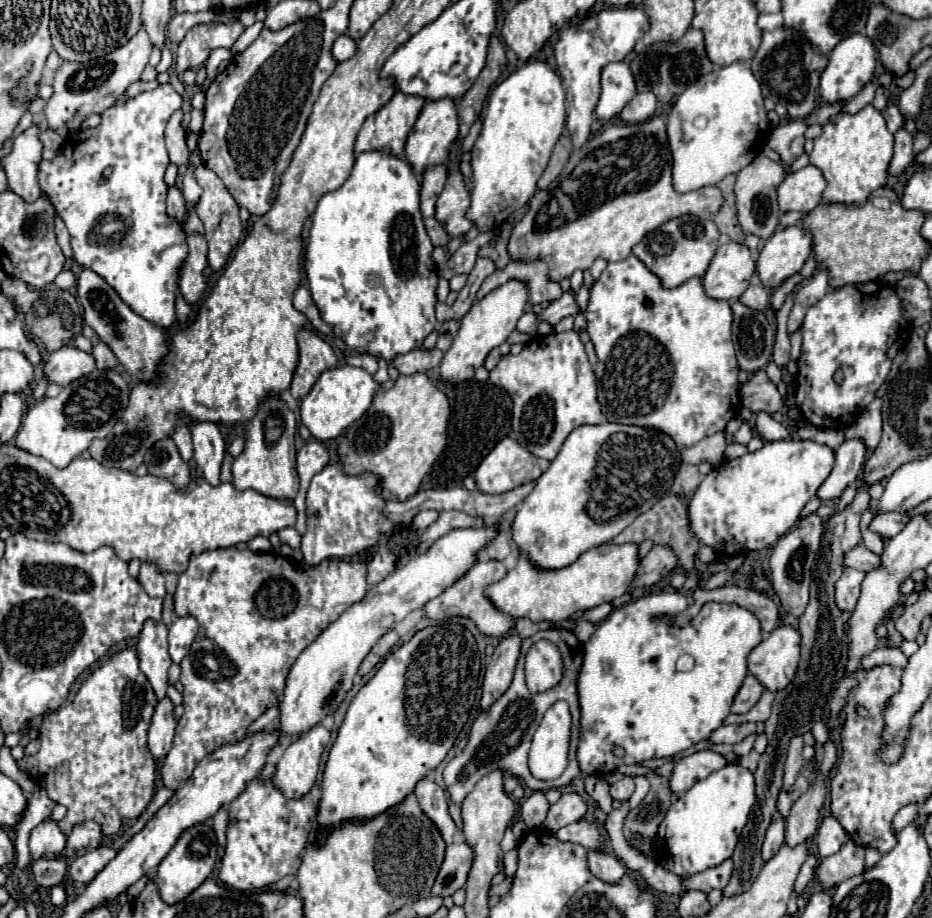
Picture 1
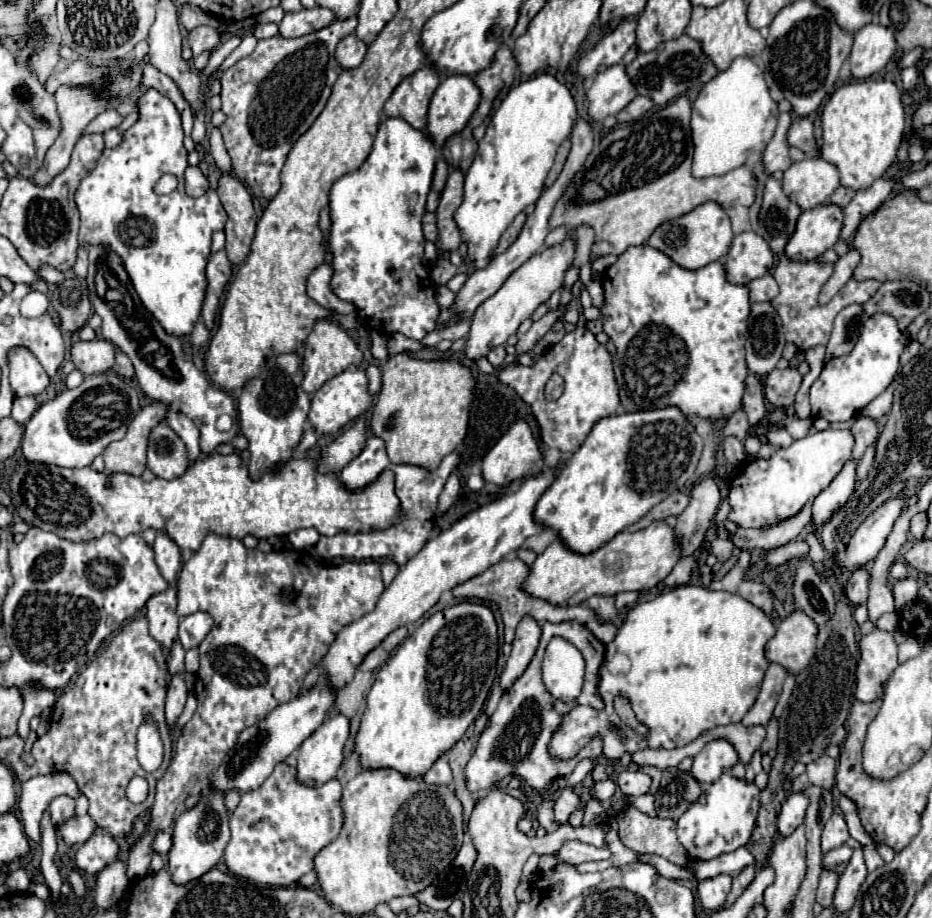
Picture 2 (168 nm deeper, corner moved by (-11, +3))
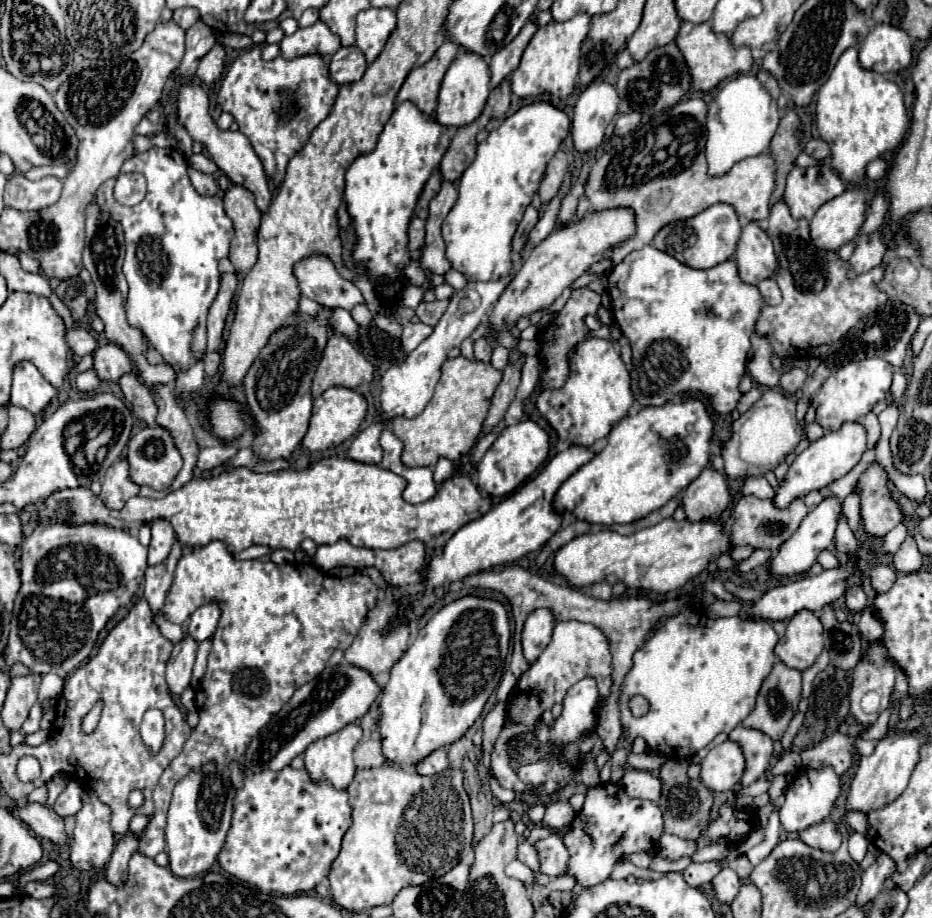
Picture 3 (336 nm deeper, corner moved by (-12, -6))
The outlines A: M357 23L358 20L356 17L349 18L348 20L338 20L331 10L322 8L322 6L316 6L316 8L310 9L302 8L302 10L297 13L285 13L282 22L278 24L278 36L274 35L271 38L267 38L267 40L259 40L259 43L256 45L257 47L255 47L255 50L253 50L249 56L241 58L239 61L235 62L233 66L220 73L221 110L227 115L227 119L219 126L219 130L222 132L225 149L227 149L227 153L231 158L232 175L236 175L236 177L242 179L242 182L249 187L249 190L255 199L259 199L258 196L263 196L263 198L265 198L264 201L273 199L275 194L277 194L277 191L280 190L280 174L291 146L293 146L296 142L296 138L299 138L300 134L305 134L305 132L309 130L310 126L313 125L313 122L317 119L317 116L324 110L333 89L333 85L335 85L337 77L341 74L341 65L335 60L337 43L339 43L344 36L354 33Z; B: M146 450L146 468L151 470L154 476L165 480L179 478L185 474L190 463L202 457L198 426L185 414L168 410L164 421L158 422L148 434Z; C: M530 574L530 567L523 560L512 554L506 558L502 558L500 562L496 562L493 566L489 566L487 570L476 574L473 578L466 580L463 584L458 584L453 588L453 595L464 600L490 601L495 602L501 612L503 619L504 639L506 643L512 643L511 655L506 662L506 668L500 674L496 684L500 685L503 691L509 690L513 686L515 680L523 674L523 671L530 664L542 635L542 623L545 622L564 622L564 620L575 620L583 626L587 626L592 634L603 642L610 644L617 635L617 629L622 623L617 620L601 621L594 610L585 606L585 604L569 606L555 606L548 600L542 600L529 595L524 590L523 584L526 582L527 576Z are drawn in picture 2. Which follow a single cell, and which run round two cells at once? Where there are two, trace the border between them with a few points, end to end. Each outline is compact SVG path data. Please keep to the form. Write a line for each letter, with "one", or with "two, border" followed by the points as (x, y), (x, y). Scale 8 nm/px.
A: two, border (336, 20), (321, 29), (311, 31), (299, 37), (287, 38), (279, 35)
B: two, border (163, 421), (181, 438), (187, 451), (187, 459), (190, 462)
C: two, border (541, 623), (530, 614), (526, 614), (515, 626), (512, 642)

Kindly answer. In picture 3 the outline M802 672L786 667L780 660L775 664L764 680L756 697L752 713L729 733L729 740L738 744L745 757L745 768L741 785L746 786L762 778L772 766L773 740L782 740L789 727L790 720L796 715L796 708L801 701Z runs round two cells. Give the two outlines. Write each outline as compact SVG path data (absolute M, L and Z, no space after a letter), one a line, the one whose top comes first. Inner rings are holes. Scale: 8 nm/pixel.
M780 660L775 664L764 680L762 688L756 697L752 713L742 721L742 727L756 729L768 735L772 740L782 740L782 736L789 727L790 720L796 715L796 708L801 701L802 672L786 667Z
M738 725L729 733L729 740L738 744L745 757L741 785L746 786L762 778L772 766L773 740L764 732Z

